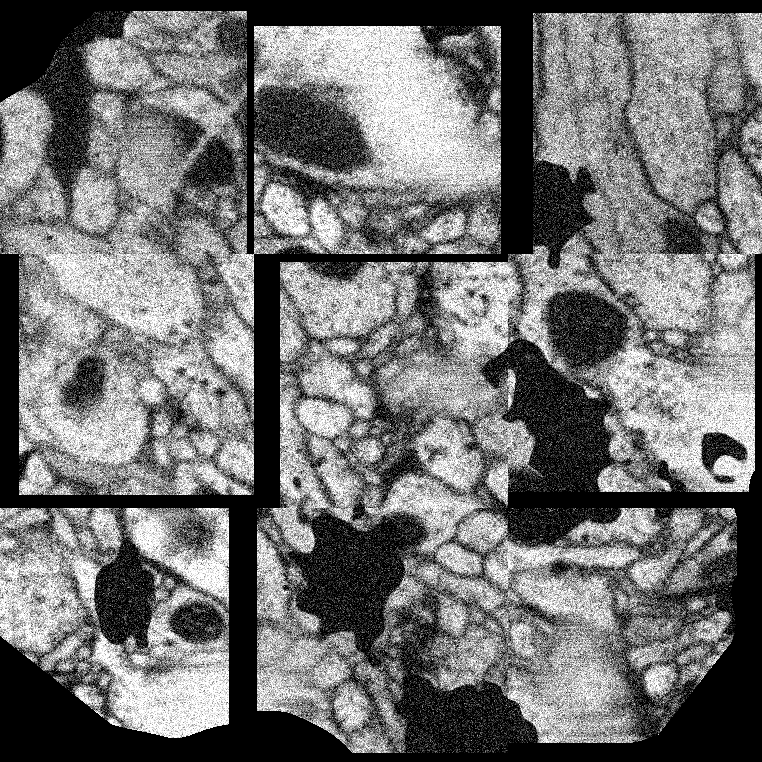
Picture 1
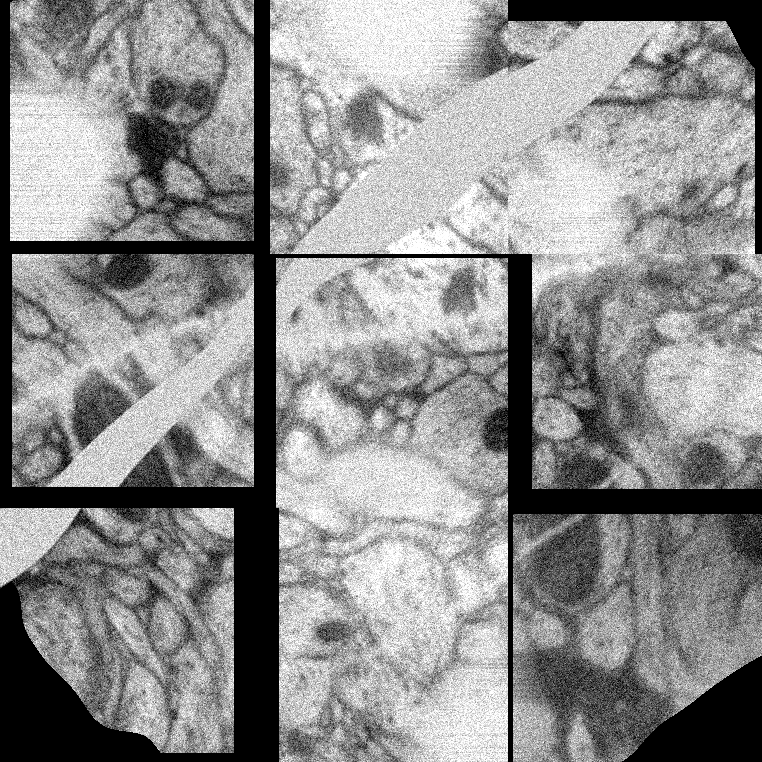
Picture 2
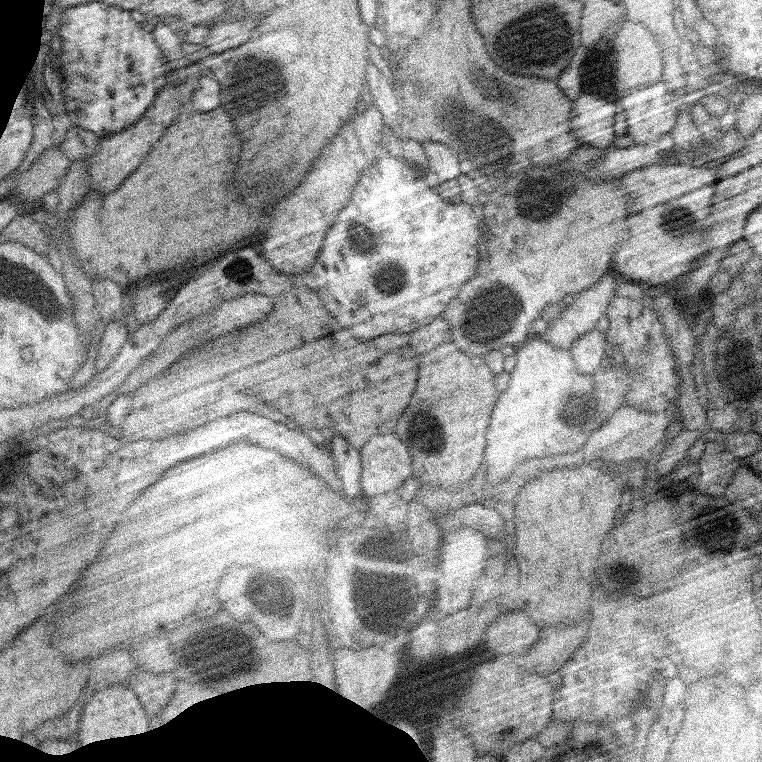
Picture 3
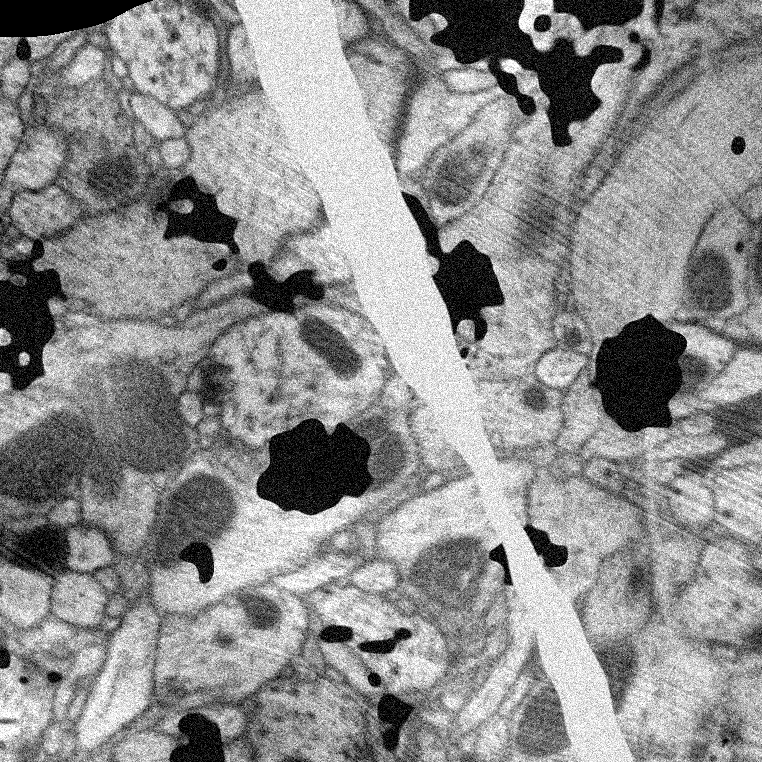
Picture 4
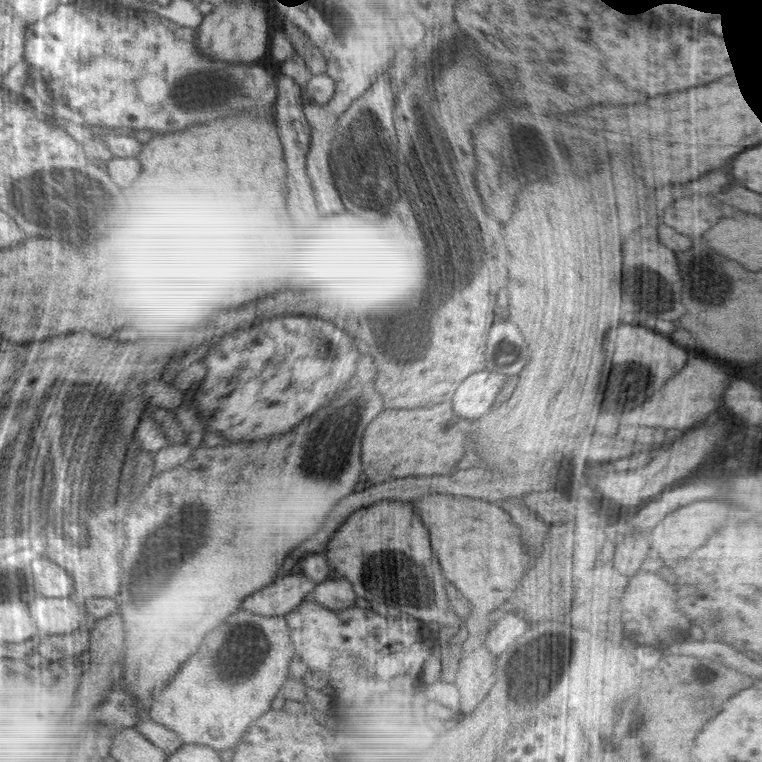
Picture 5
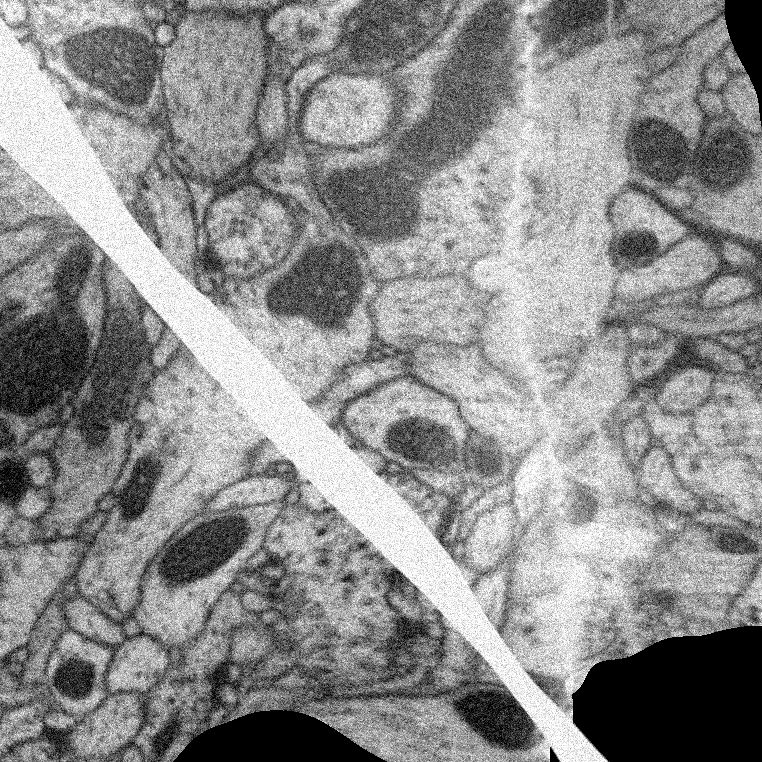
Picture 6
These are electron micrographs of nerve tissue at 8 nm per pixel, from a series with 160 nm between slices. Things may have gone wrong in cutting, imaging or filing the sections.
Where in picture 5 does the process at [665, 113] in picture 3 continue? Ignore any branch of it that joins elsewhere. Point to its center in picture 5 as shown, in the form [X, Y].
[52, 615]

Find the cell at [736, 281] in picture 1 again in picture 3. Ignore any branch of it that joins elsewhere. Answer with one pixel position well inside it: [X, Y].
[228, 35]

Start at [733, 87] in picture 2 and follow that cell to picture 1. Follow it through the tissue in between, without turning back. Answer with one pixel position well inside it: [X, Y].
[726, 89]

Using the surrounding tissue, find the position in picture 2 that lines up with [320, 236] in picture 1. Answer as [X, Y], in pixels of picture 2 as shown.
[537, 391]

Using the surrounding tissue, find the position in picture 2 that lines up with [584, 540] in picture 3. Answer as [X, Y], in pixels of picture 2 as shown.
[370, 594]

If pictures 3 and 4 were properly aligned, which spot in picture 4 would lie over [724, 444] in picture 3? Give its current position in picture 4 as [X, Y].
[451, 735]

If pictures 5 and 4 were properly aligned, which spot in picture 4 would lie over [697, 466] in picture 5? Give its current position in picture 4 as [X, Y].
[750, 438]

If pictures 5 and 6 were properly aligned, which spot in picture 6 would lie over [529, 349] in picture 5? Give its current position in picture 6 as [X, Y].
[537, 202]

